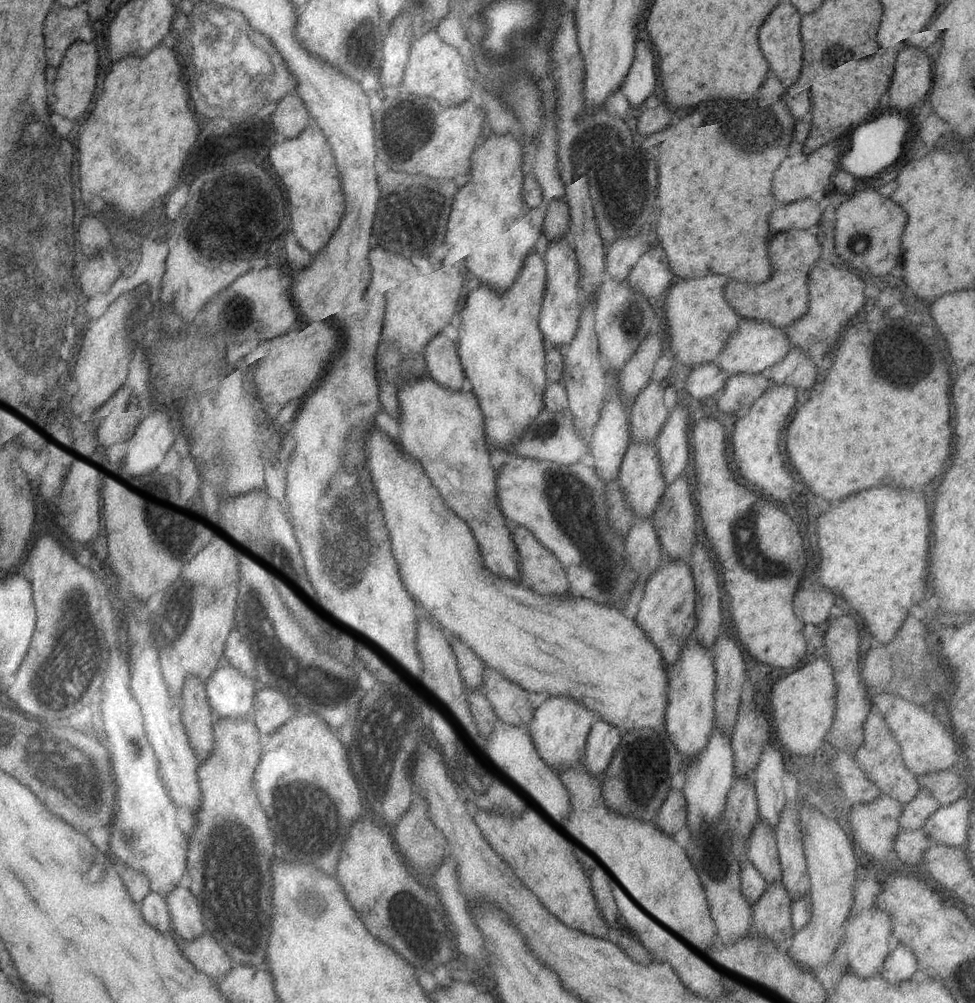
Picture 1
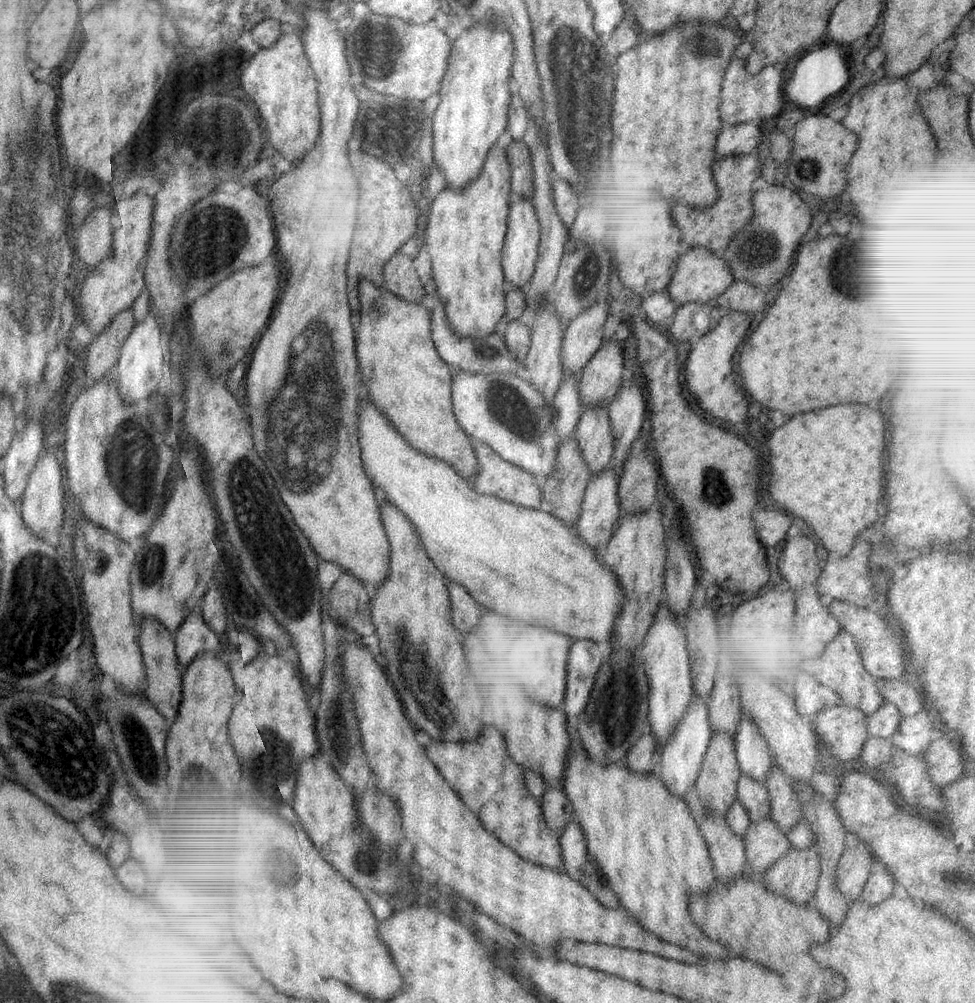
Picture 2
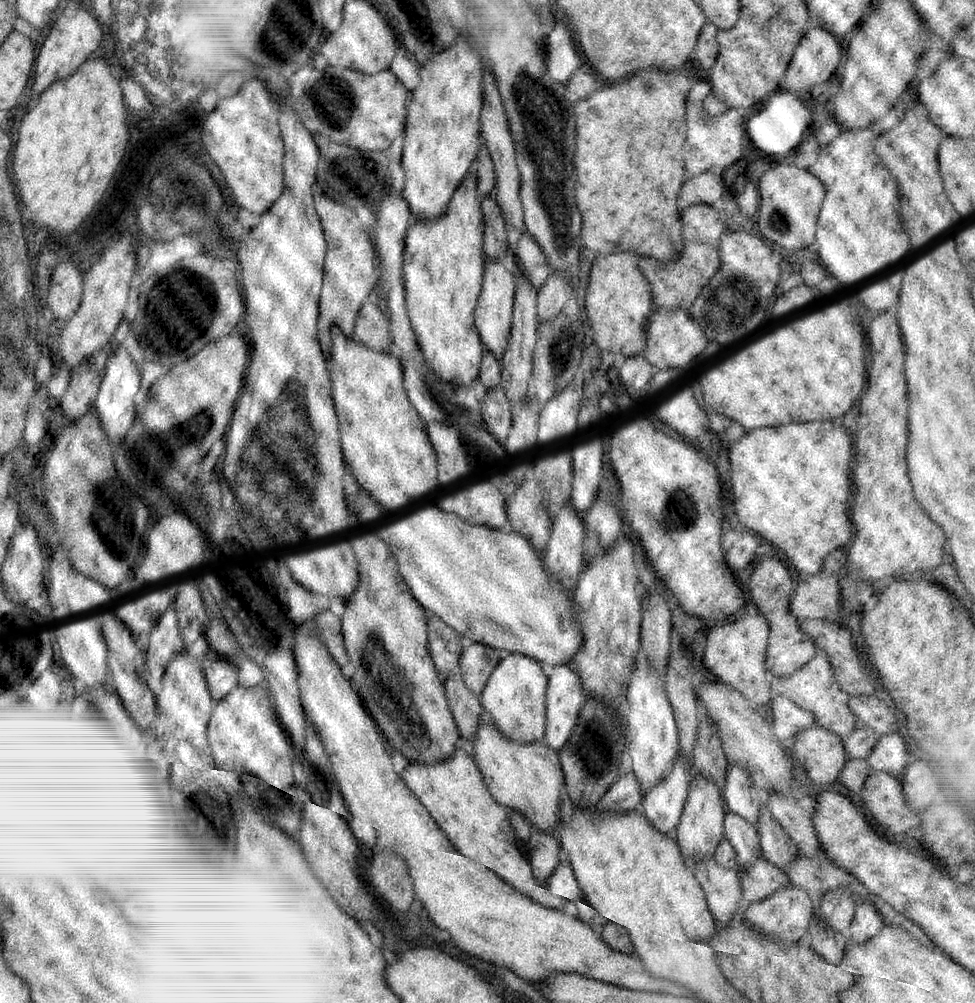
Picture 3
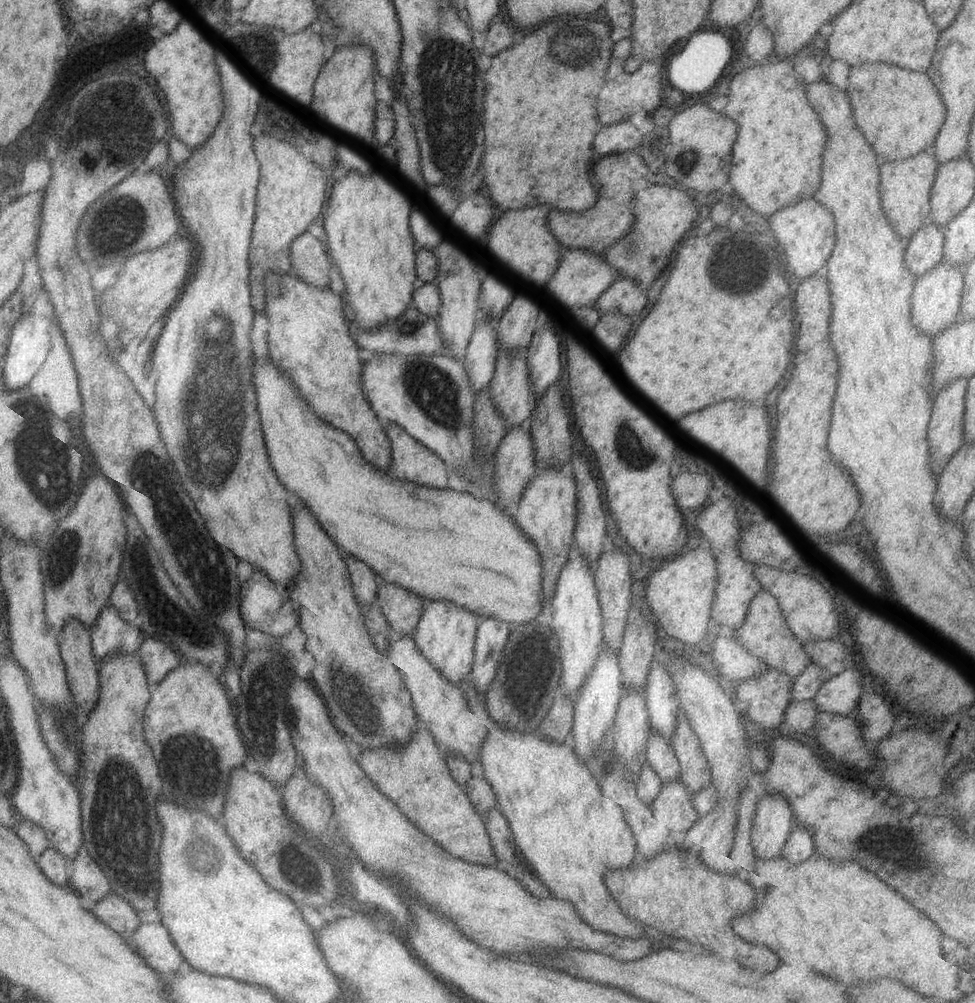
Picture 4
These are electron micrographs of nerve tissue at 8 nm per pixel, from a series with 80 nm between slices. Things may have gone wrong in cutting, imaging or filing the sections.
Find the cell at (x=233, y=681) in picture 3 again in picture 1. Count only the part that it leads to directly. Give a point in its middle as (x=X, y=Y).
(x=273, y=709)

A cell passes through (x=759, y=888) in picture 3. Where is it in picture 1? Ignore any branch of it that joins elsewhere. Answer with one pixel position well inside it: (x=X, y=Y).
(x=771, y=916)

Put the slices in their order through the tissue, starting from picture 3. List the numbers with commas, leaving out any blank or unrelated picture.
3, 2, 4, 1

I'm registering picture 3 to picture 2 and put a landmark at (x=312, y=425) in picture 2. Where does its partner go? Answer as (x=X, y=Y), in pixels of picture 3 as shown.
(x=295, y=495)

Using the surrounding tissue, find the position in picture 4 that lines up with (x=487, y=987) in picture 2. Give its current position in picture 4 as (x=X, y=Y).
(x=416, y=985)

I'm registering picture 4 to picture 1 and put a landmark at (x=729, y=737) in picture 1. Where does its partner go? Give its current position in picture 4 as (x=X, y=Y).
(x=616, y=629)

